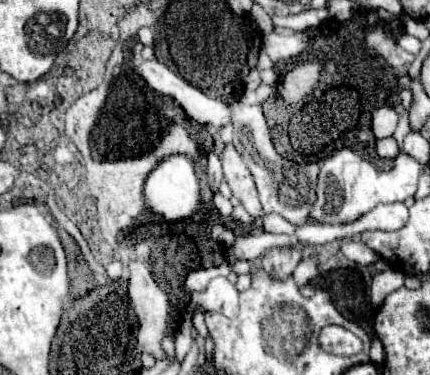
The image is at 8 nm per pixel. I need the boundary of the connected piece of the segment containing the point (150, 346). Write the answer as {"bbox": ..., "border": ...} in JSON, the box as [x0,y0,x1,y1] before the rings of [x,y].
{"bbox":[129,263,169,359],"border":[[[133,263],[129,265],[129,299],[133,303],[135,315],[139,319],[139,333],[137,333],[137,349],[153,355],[155,359],[165,359],[165,351],[161,347],[163,337],[167,335],[167,321],[169,321],[169,297],[165,291],[159,289],[155,279],[151,277],[149,263]]]}

